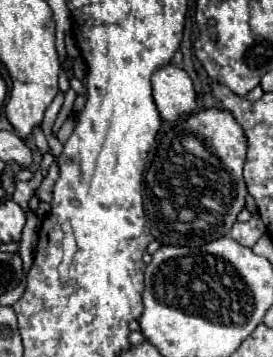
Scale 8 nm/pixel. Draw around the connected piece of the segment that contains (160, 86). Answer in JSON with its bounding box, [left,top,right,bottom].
[152,64,196,122]

